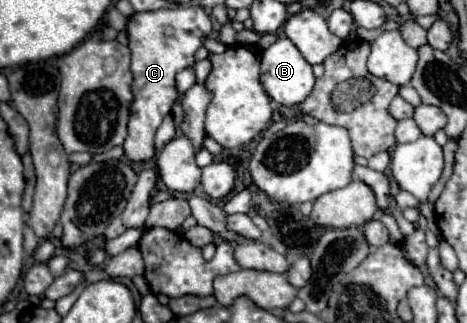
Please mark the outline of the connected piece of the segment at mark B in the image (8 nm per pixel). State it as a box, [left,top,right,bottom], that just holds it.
[262,37,316,107]

